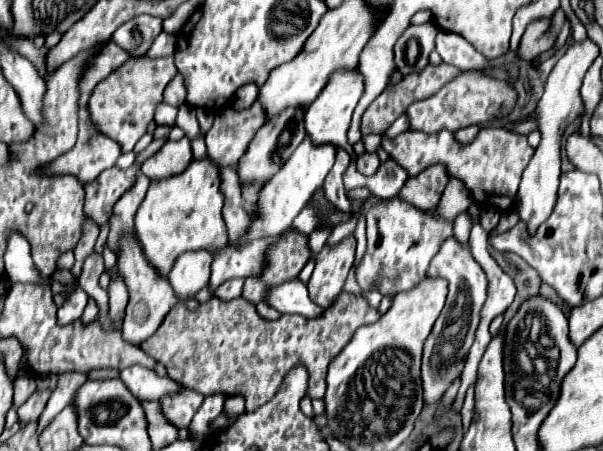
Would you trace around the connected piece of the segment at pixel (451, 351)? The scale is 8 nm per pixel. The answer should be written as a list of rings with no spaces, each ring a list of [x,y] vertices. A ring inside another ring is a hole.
[[[455,237],[447,239],[439,253],[433,257],[429,267],[429,277],[443,277],[449,281],[447,303],[425,341],[423,361],[421,361],[421,387],[423,387],[423,405],[429,407],[437,403],[451,383],[461,375],[467,353],[475,339],[475,329],[479,325],[479,311],[487,299],[487,277],[479,263],[473,259],[469,249],[463,249]]]

